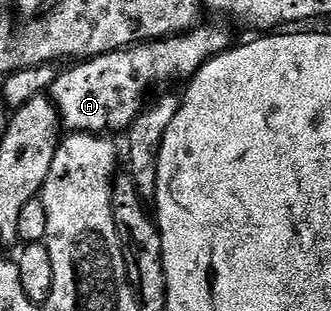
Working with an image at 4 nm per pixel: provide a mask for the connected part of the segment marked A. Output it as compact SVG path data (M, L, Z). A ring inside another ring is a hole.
M205 25L176 37L147 41L116 53L91 57L73 64L76 66L67 73L61 72L48 90L50 100L58 109L61 128L70 133L99 135L114 135L117 129L129 130L130 124L141 115L146 92L153 85L166 87L169 81L185 82L199 73L206 62L231 48L232 41L224 30Z

